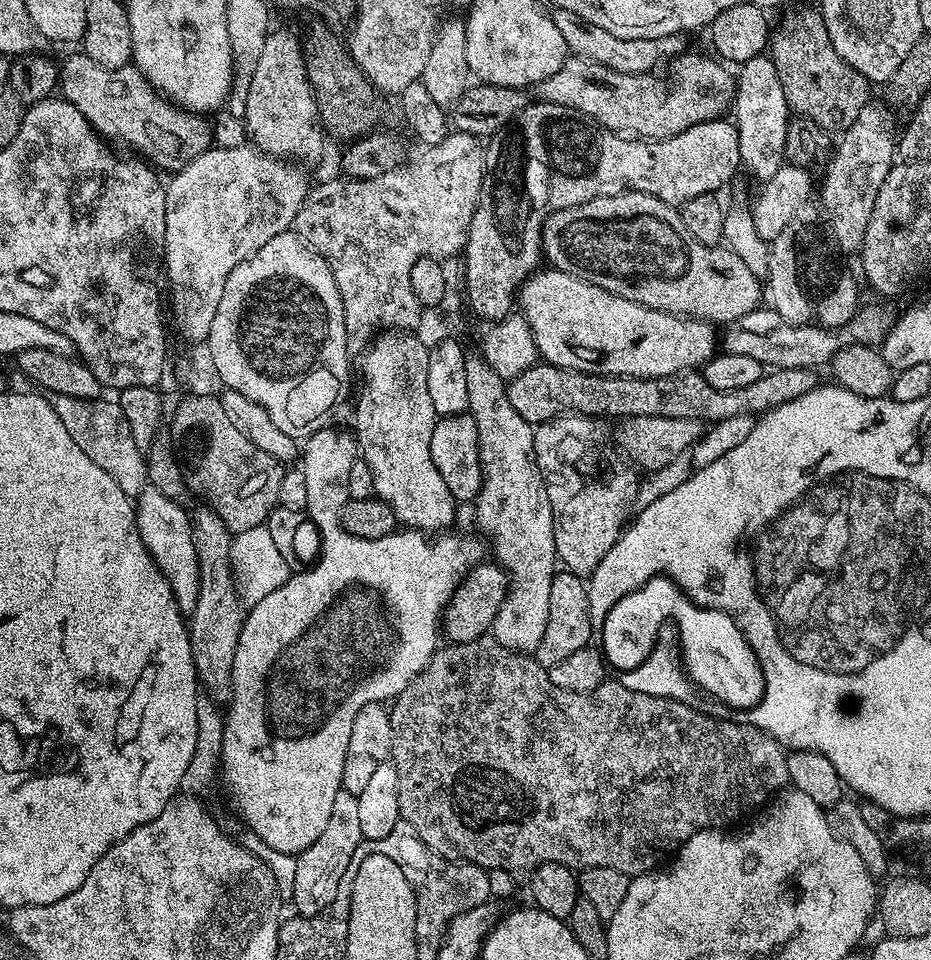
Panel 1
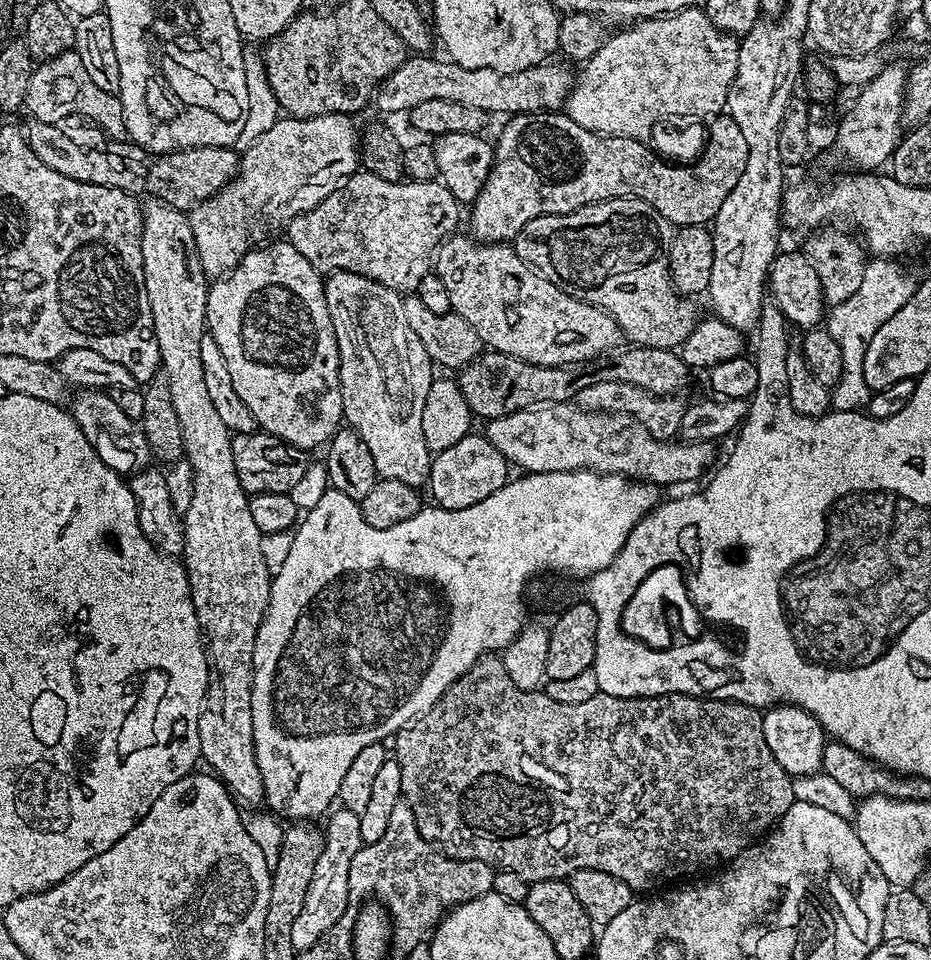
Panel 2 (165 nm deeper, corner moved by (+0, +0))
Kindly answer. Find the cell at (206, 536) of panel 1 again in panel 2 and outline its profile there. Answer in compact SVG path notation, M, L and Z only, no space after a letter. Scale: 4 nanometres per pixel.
M148 198L143 201L142 211L144 214L144 229L142 230L142 262L144 263L144 281L146 282L146 294L150 298L150 314L154 314L154 330L158 338L158 350L160 351L160 362L162 371L166 374L168 385L170 386L170 398L174 401L174 410L178 413L178 422L182 422L182 442L184 443L184 456L188 464L194 470L194 496L190 498L190 510L182 514L184 525L184 551L182 553L182 563L184 570L188 574L188 585L190 594L194 602L194 610L198 618L200 635L204 642L204 647L208 653L208 667L210 675L208 678L208 693L204 696L204 709L198 718L198 742L200 743L200 754L203 763L208 763L207 767L215 775L220 777L229 792L232 793L233 800L237 805L243 806L248 810L256 810L264 804L264 786L262 784L262 770L258 770L258 758L254 754L254 722L252 721L252 711L250 710L250 694L252 693L252 671L254 670L254 640L258 638L258 628L262 626L262 618L266 614L266 606L270 602L270 590L272 589L272 577L274 573L266 566L266 558L262 558L262 538L264 533L258 530L258 525L254 523L254 517L250 515L249 493L245 492L243 486L238 482L238 470L234 470L234 454L232 453L233 433L229 432L226 422L218 418L218 413L214 410L214 402L210 398L210 393L206 391L206 377L202 371L202 338L206 334L208 315L206 306L208 305L208 289L210 287L209 277L204 275L202 262L198 258L198 246L194 242L194 230L190 226L187 215L181 209L170 206L166 202L155 198Z

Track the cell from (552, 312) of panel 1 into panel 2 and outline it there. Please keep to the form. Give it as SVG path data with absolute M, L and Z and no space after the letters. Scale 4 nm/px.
M453 234L436 250L434 274L442 278L446 294L450 294L450 306L457 316L466 318L480 338L481 345L491 351L510 354L538 366L578 364L611 353L622 340L618 322L598 306L588 304L573 296L567 296L536 269L518 258L515 247L503 244L481 244L471 235Z

